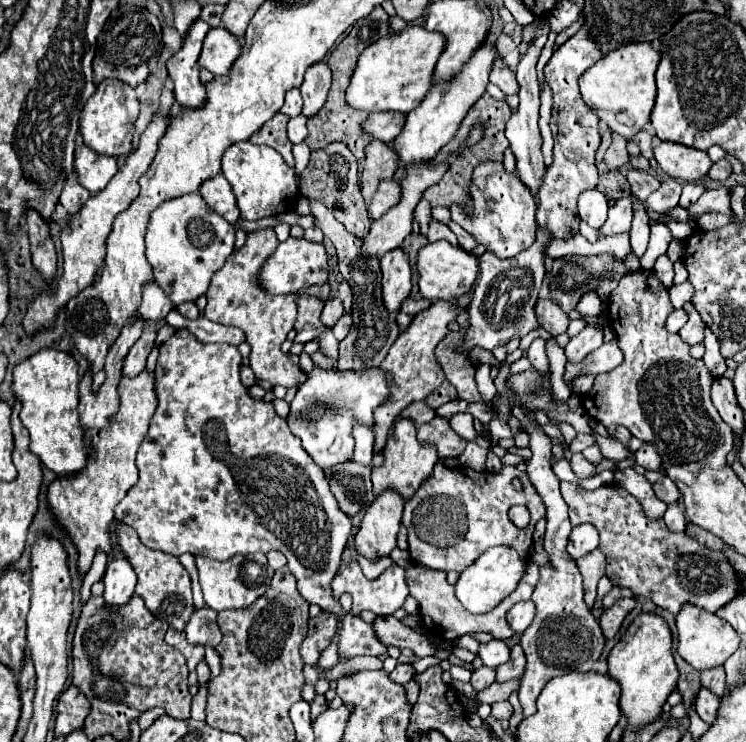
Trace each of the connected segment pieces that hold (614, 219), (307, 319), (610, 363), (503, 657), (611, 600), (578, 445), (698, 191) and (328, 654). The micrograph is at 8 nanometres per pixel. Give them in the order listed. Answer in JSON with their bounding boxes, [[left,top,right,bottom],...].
[[597,198,633,238],[295,296,331,332],[563,342,623,384],[479,640,509,668],[603,586,633,608],[571,434,595,452],[679,182,705,208],[317,622,341,668]]

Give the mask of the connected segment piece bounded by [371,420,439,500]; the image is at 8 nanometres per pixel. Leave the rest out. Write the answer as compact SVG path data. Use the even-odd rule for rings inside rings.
M411 420L395 422L395 434L385 444L385 462L383 462L383 466L373 468L373 474L371 474L373 492L381 494L385 490L393 490L403 500L409 500L421 488L421 484L427 480L427 476L431 476L437 458L439 456L437 456L435 448L427 448L417 442L417 430L415 430L415 424L411 424Z

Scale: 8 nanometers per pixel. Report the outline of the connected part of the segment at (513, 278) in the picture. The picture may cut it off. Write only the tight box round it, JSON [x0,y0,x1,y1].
[459,228,551,352]

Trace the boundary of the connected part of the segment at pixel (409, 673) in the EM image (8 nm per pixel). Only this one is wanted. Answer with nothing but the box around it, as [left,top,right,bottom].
[391,664,415,684]

